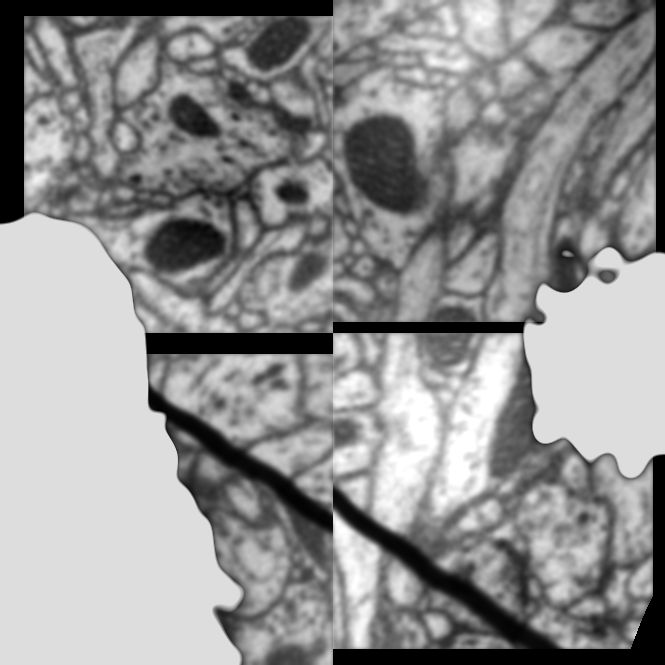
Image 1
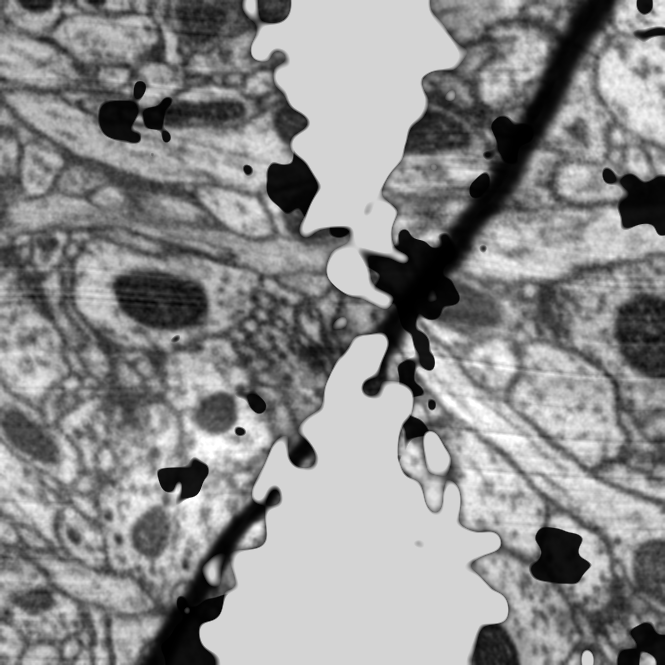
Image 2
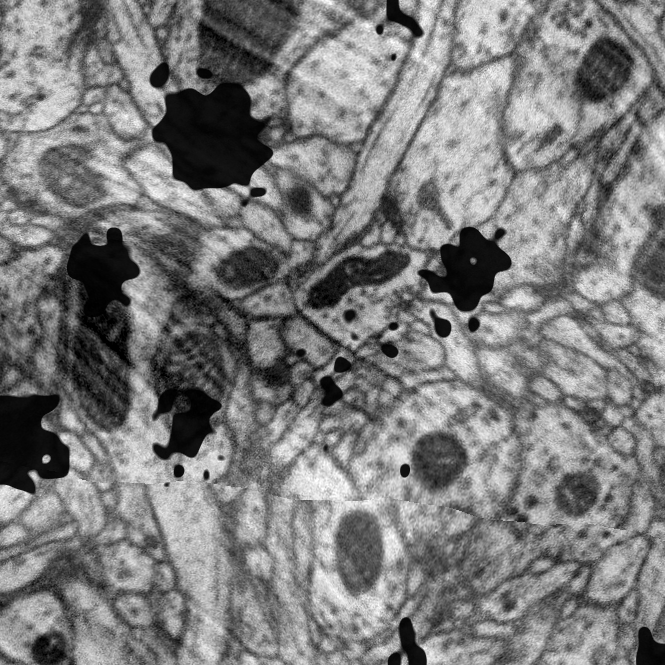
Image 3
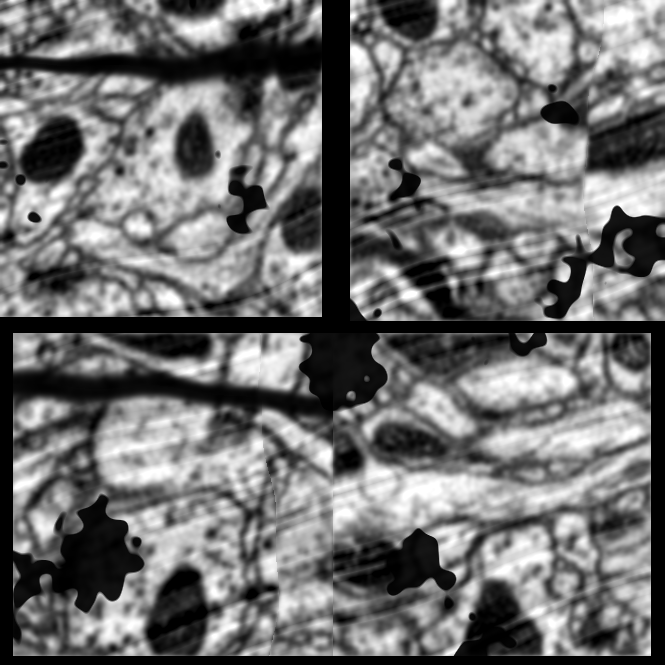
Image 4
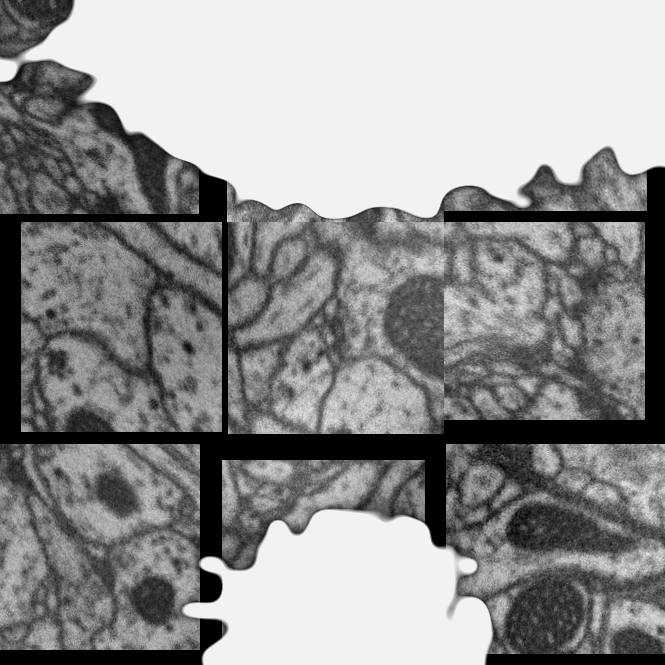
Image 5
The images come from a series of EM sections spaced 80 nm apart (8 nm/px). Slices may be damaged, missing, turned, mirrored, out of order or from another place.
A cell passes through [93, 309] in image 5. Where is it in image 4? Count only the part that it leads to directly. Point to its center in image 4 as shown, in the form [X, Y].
[160, 443]

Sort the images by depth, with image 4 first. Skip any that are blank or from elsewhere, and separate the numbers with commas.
4, 1, 2, 3, 5

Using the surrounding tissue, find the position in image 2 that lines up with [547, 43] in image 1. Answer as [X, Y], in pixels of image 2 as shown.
[36, 173]

